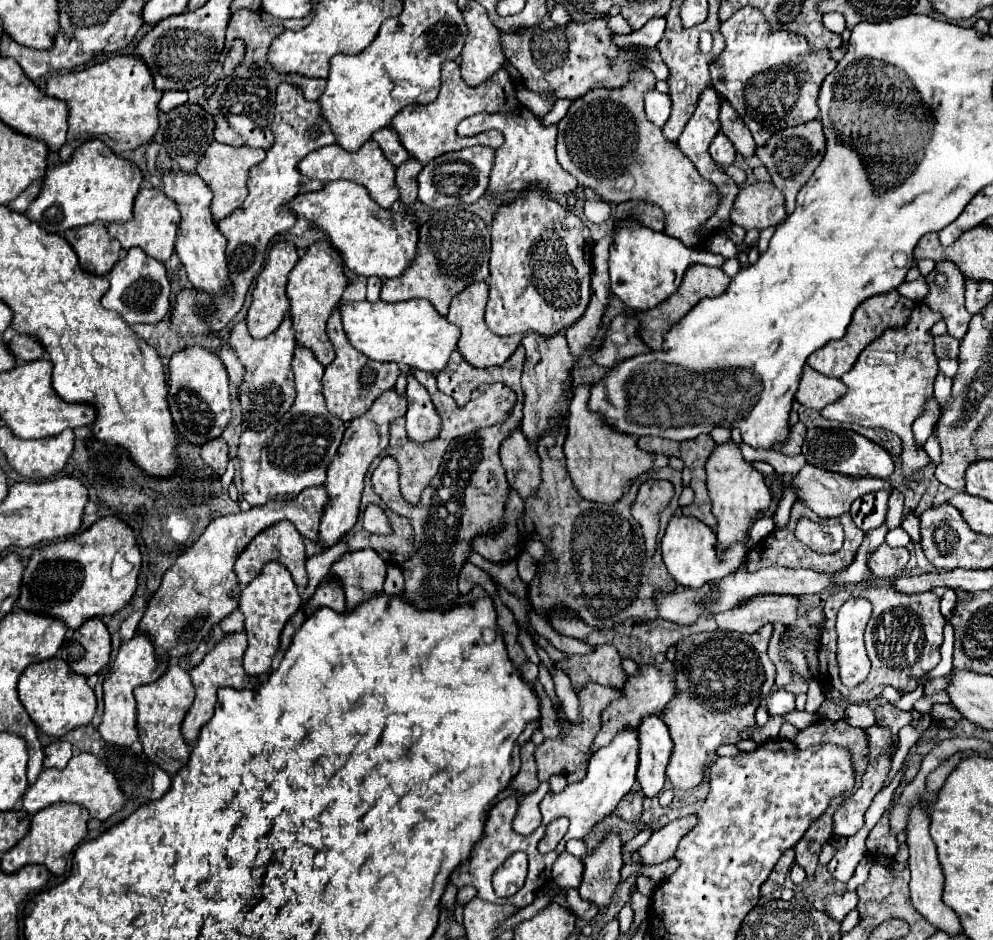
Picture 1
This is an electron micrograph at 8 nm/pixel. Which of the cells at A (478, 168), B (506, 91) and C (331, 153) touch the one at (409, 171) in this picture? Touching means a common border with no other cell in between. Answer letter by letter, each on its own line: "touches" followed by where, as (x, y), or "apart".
A: touches (417, 182)
B: touches (417, 160)
C: touches (395, 184)

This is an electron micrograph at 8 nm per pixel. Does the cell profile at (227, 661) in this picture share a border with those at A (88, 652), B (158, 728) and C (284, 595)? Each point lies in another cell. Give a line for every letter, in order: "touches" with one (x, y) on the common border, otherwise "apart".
A: apart
B: touches (188, 708)
C: touches (243, 655)

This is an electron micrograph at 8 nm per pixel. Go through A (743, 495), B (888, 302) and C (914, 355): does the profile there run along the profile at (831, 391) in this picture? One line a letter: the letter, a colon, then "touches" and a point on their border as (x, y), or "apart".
A: apart
B: touches (822, 373)
C: touches (837, 399)

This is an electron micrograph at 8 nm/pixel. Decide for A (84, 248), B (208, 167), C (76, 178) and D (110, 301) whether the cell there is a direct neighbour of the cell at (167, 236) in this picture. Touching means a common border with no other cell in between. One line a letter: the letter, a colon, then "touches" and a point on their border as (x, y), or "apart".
A: touches (114, 238)
B: apart
C: touches (132, 210)
D: touches (144, 253)

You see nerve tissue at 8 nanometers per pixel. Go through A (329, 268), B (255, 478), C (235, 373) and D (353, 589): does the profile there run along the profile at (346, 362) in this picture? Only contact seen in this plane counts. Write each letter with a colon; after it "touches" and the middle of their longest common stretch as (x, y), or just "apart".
A: touches (328, 337)
B: touches (325, 401)
C: apart
D: apart

